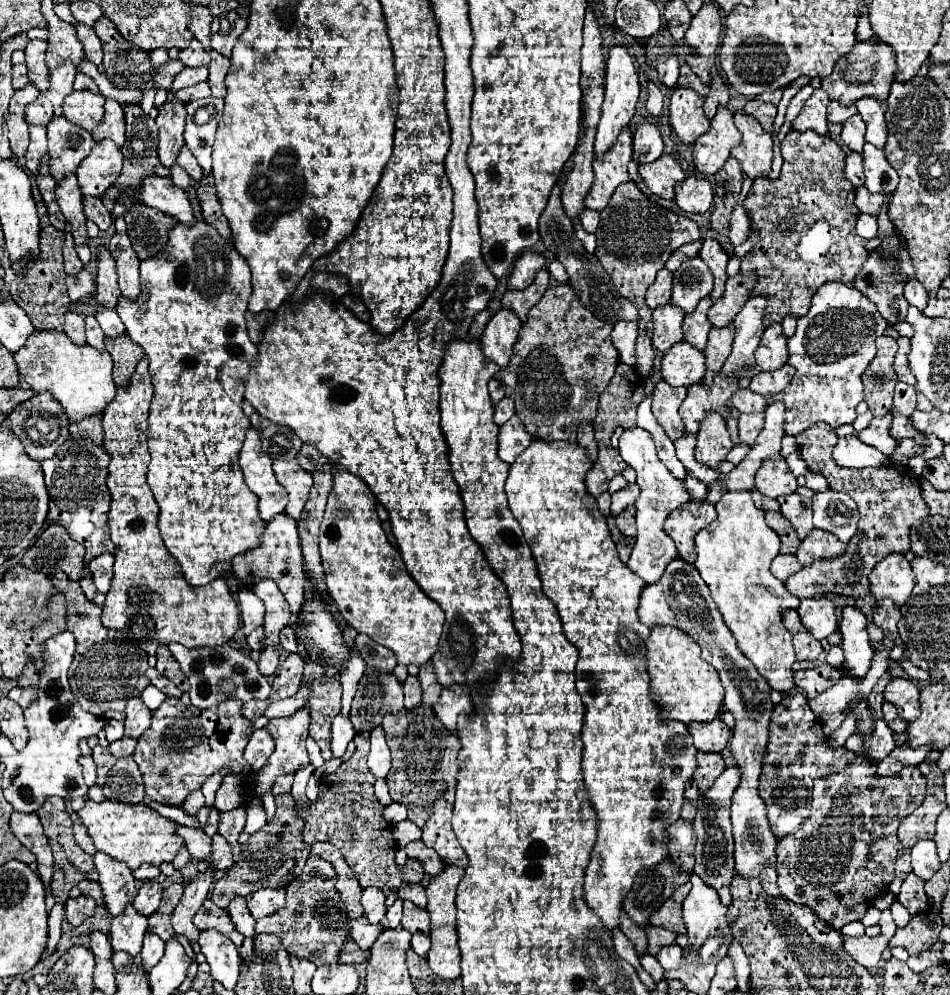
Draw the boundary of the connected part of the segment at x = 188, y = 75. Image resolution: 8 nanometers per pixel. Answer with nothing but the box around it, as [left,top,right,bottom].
[171,67,209,93]

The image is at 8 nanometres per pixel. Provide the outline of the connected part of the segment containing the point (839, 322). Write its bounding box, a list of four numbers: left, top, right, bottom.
[767,281,887,435]

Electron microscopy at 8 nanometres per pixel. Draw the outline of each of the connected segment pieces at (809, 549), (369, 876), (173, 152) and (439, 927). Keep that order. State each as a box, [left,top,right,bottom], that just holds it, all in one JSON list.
[[795,529,847,565],[299,733,423,889],[157,99,185,167],[425,865,465,979]]

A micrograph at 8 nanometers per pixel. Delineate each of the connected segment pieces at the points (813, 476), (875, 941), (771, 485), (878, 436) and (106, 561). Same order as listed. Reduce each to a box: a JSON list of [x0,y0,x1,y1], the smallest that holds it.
[[805,473,829,491],[843,937,887,969],[755,455,797,499],[857,413,897,455],[89,553,115,593]]

